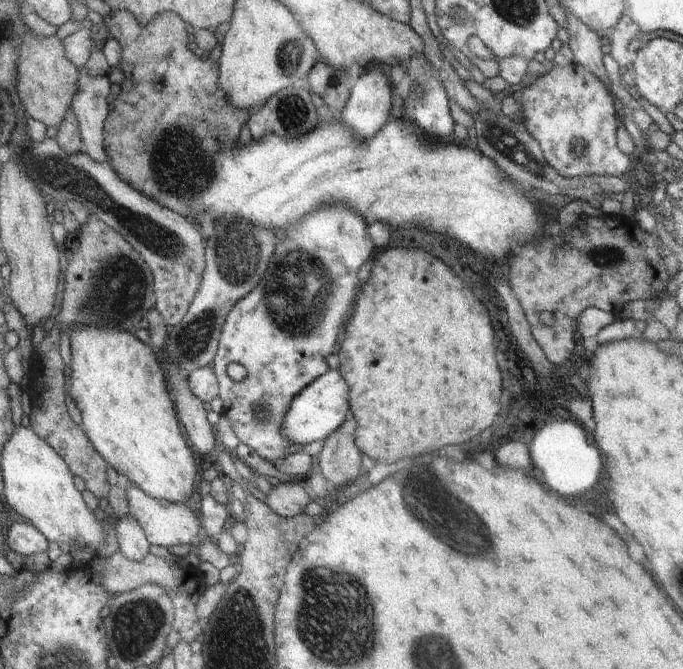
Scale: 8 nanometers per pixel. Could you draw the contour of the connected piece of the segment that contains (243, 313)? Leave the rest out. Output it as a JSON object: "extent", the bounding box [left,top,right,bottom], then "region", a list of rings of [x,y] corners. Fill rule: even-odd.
{"extent":[211,202,374,463],"region":[[[340,202],[320,206],[320,210],[312,210],[312,214],[292,226],[292,230],[284,232],[284,240],[276,246],[259,285],[230,310],[222,328],[215,359],[211,363],[211,369],[218,376],[219,397],[224,405],[221,414],[230,420],[232,430],[242,444],[250,446],[271,463],[282,460],[282,456],[298,449],[292,444],[291,438],[284,434],[283,422],[296,394],[328,371],[326,360],[334,352],[340,330],[344,330],[346,320],[352,314],[352,306],[355,306],[354,300],[359,296],[356,268],[370,260],[374,250],[374,244],[368,238],[369,224],[356,211],[346,208],[348,206]],[[230,363],[246,368],[248,376],[242,382],[234,382],[226,374]]]}

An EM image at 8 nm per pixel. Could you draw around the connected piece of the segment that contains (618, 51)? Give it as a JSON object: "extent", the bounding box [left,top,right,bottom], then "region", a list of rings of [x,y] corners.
{"extent":[610,12,642,70],"region":[[[630,12],[624,13],[622,20],[618,22],[613,31],[610,42],[611,56],[618,62],[622,70],[629,68],[630,64],[632,64],[633,57],[628,49],[628,44],[641,34],[642,26],[632,22]]]}

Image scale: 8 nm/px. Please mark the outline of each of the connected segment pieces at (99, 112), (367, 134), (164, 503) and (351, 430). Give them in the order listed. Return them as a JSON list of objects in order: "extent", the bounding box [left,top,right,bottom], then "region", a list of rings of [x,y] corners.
[{"extent":[73,66,113,163],"region":[[[86,66],[79,68],[79,91],[73,112],[79,127],[85,154],[96,163],[108,162],[103,147],[103,125],[108,117],[108,97],[113,87],[106,74],[88,75]]]},{"extent":[335,65,390,138],"region":[[[369,65],[352,86],[344,110],[335,118],[356,130],[356,138],[372,138],[389,120],[390,102],[388,80],[376,70],[376,65]]]},{"extent":[126,484,202,548],"region":[[[134,484],[126,489],[126,498],[128,498],[129,512],[138,519],[140,526],[146,532],[148,542],[154,546],[172,548],[178,544],[191,544],[202,533],[199,515],[188,507],[187,502],[168,502],[168,500],[152,498]]]},{"extent":[315,416,360,489],"region":[[[348,416],[338,430],[324,440],[322,450],[315,457],[315,468],[322,472],[331,489],[340,489],[356,480],[360,474],[360,450],[356,448],[358,423]]]}]

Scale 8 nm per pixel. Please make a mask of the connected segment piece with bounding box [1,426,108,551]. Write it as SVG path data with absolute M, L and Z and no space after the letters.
M21 427L1 458L5 472L5 500L46 534L52 542L68 542L70 547L84 546L100 550L106 542L106 528L86 506L83 493L76 489L74 473L67 459L32 427Z

